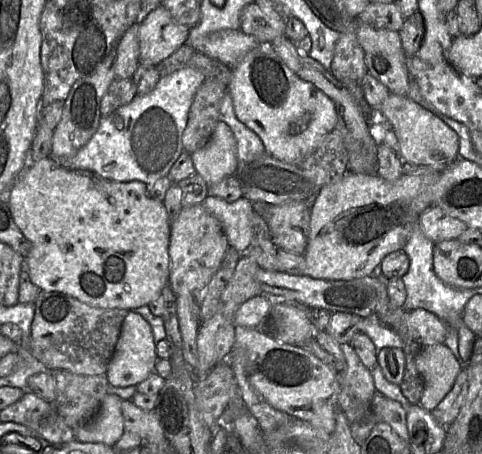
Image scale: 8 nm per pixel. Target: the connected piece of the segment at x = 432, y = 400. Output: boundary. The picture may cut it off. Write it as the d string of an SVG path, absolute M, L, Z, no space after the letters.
M444 344L423 346L415 357L415 364L424 383L419 404L431 411L452 389L461 364Z

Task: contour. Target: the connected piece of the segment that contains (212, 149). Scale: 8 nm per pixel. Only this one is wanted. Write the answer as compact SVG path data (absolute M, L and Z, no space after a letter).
M219 121L208 143L192 154L193 163L208 189L224 178L234 175L237 166L237 148L230 127Z

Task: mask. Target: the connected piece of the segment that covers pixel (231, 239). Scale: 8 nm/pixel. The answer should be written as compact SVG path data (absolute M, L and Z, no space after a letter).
M209 195L203 205L222 224L229 246L244 254L253 240L253 203L244 197L229 203Z

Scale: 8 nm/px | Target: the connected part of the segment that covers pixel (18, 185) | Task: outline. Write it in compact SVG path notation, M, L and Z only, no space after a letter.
M50 157L43 158L28 167L13 183L8 201L15 223L30 242L30 252L25 258L25 267L31 281L46 292L59 292L73 297L87 305L97 308L119 308L133 311L147 306L161 295L167 286L170 274L169 242L171 232L171 216L163 202L154 199L148 186L141 181L118 182L103 178L88 170L66 169Z

